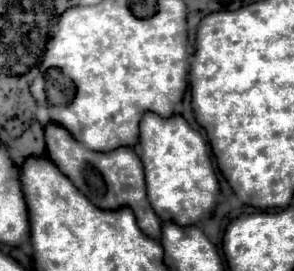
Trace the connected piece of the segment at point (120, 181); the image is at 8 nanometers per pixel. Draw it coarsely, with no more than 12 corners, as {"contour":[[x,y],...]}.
{"contour":[[48,124],[58,170],[100,210],[132,208],[140,230],[160,240],[134,148],[88,150]]}

